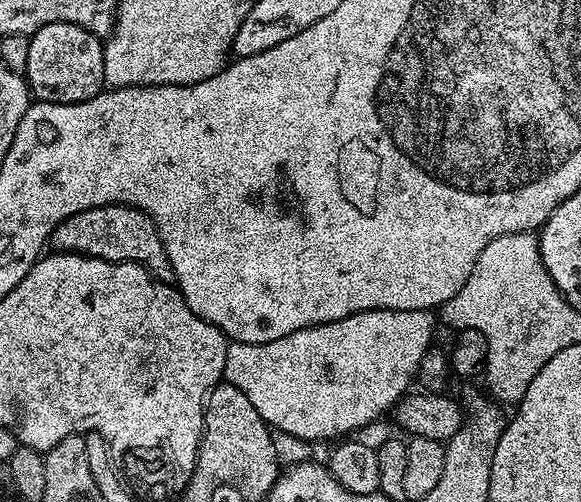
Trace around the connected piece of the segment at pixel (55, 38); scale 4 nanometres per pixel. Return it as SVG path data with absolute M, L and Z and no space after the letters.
M48 24L28 41L25 79L37 101L80 103L100 93L104 86L105 58L103 41L80 25Z

